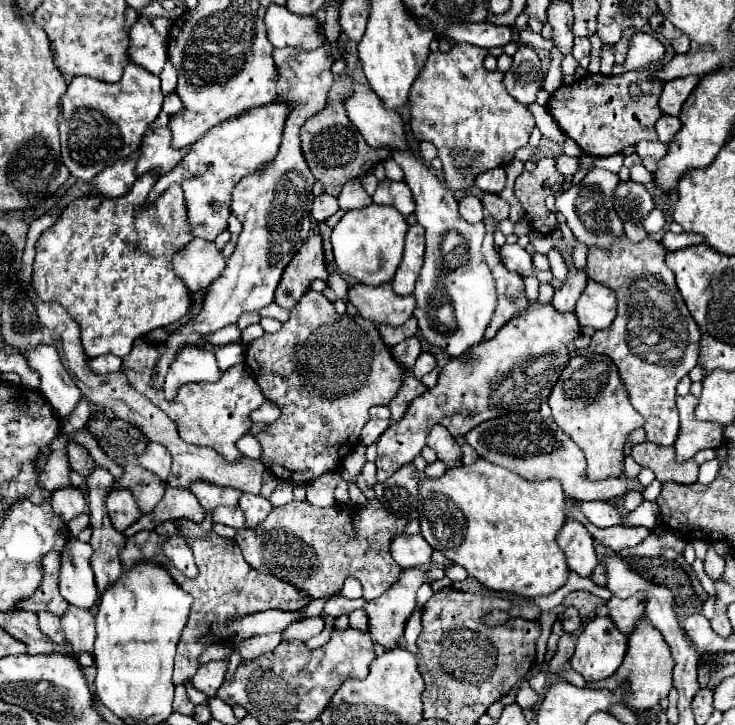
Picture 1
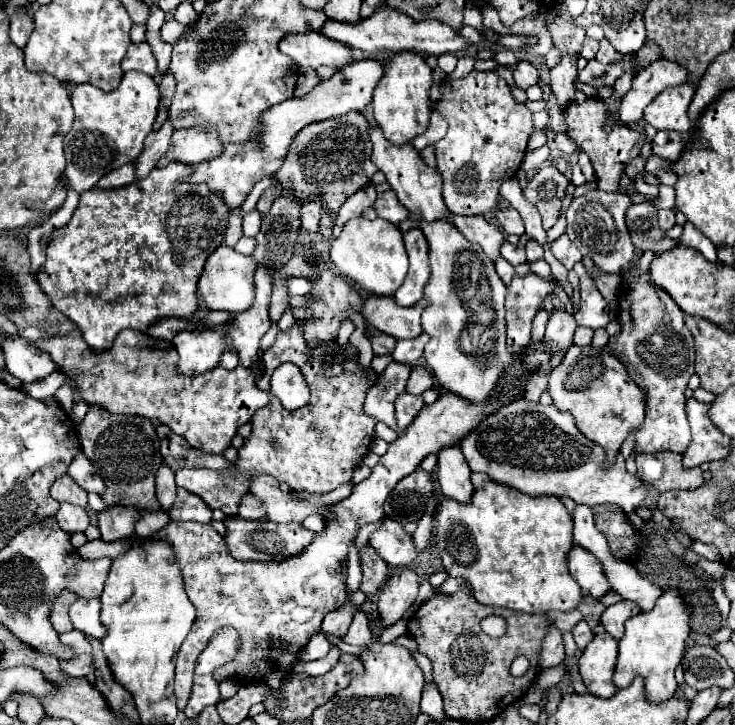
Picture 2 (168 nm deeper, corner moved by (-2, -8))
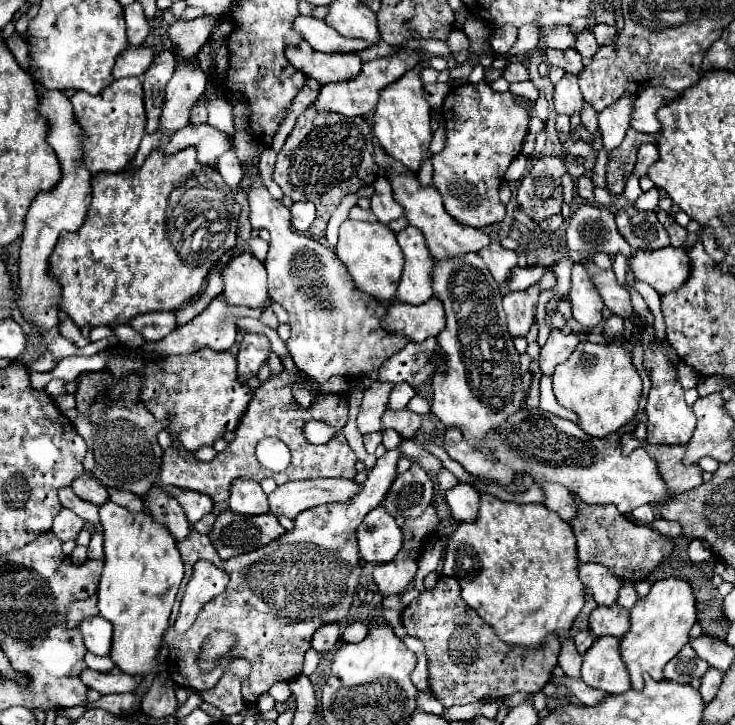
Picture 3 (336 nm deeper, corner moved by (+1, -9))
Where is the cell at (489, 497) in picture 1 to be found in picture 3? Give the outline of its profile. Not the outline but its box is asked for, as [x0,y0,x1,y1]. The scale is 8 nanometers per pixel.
[442,495,584,649]

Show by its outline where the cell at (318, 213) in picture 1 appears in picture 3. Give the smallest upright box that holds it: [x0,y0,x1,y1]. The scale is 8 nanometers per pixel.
[290,203,316,233]

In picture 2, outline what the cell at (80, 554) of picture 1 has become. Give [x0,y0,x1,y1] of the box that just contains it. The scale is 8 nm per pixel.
[69,598,105,638]

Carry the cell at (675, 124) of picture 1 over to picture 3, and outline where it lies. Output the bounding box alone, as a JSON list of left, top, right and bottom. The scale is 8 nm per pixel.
[634,143,658,179]

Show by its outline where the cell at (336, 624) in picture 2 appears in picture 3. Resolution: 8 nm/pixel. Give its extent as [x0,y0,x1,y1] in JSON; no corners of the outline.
[312,623,340,653]

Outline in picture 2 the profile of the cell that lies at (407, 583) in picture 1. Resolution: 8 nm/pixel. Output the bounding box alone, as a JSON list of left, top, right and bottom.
[379,568,419,628]

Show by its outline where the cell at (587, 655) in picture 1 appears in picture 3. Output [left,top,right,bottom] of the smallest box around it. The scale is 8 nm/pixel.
[582,637,630,695]

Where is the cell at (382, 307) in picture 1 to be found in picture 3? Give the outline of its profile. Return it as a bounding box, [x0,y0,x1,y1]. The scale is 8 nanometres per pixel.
[382,297,446,341]

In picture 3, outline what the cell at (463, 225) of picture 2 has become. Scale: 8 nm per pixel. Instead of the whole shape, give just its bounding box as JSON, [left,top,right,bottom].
[480,241,518,287]

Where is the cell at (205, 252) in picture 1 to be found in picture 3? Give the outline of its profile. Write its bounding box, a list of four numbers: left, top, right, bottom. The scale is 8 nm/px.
[222,253,268,309]

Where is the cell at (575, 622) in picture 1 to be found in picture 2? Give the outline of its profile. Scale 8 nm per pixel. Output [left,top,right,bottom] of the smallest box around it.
[573,620,593,650]

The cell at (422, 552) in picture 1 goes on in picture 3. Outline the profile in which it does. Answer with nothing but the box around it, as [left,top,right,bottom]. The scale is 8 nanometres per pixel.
[358,505,402,563]

